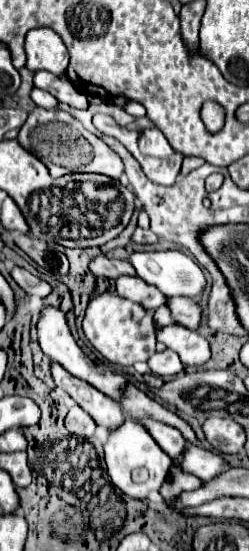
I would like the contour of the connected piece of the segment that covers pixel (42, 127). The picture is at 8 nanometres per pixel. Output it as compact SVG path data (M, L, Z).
M36 107L28 121L22 125L18 141L24 149L34 153L52 173L52 177L62 177L66 173L102 173L112 179L120 179L124 173L124 163L116 151L112 151L100 137L86 131L84 125L72 115L58 109Z

